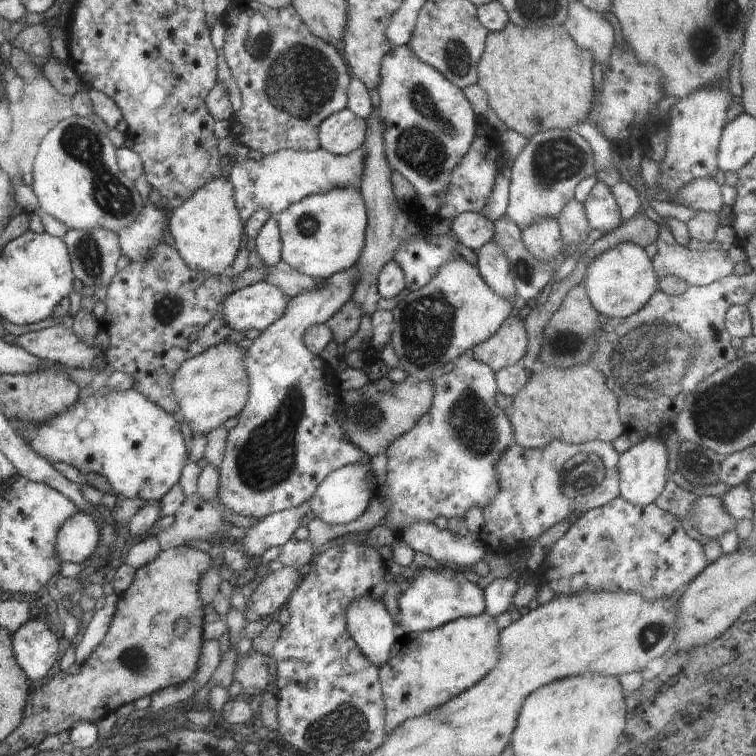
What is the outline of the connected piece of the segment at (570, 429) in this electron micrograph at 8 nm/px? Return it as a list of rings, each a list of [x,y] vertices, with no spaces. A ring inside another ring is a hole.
[[[591,362],[569,369],[541,365],[530,372],[526,384],[515,394],[507,409],[513,428],[513,442],[525,449],[535,449],[556,439],[574,444],[593,440],[612,443],[625,429],[619,417],[618,405],[619,400],[616,400],[614,392],[606,386],[606,378],[592,368]]]

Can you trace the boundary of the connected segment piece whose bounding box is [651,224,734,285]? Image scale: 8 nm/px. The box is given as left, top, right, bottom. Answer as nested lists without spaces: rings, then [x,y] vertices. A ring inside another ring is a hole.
[[[661,224],[658,226],[659,235],[654,242],[657,246],[657,253],[654,258],[651,258],[651,261],[659,280],[674,275],[690,285],[706,285],[732,274],[734,264],[730,261],[727,253],[721,252],[719,249],[708,250],[705,247],[681,244],[675,240],[666,227]]]

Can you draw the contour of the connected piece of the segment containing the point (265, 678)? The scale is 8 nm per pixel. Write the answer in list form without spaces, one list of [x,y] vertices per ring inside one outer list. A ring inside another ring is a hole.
[[[250,649],[248,656],[240,655],[235,664],[234,680],[243,685],[243,692],[259,694],[272,689],[273,680],[268,674],[270,655]]]

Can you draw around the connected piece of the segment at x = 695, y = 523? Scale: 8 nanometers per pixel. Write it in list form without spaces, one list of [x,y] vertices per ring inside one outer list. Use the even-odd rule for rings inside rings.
[[[697,496],[687,527],[695,528],[711,539],[720,539],[728,530],[735,530],[738,521],[726,512],[721,497]]]

